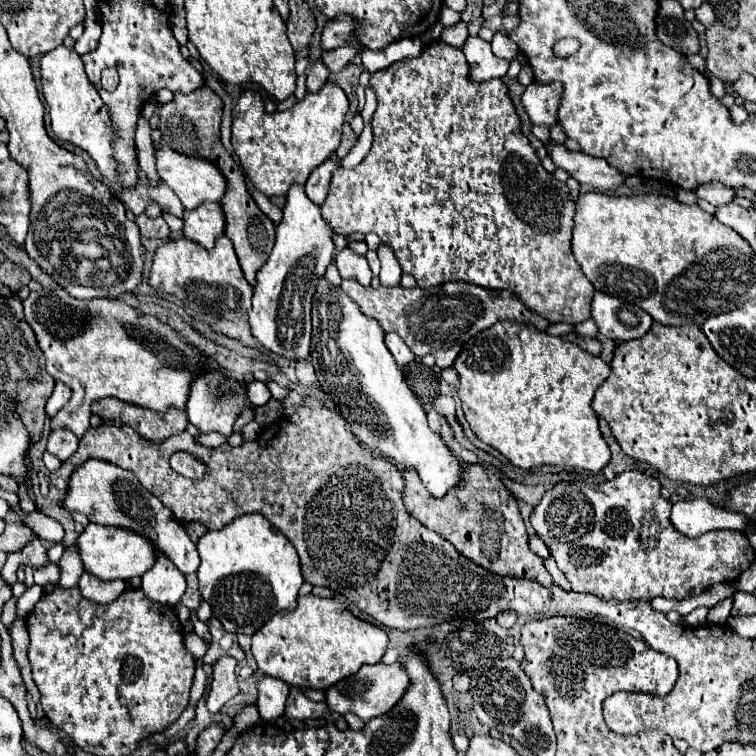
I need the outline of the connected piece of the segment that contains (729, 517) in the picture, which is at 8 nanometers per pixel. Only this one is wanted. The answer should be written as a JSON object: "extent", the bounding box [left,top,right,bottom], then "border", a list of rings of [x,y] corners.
{"extent":[670,499,750,539],"border":[[[708,499],[676,501],[672,505],[670,521],[682,535],[690,539],[700,537],[714,529],[736,529],[736,531],[750,529],[750,523],[744,519],[744,515],[712,505]]]}

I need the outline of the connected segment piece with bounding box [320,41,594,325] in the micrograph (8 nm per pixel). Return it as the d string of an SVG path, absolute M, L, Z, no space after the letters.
M434 41L424 47L424 53L416 59L406 59L400 63L394 63L388 69L376 71L370 75L370 87L376 93L376 113L372 117L372 129L374 129L374 143L368 151L368 155L358 163L354 169L338 167L332 173L330 179L330 193L328 199L322 203L322 219L330 225L334 233L340 233L348 237L354 231L362 233L376 233L384 245L390 245L396 259L402 265L404 273L410 273L416 281L418 287L426 289L430 285L442 285L448 281L464 281L464 283L474 283L484 289L508 289L512 291L530 311L536 311L542 315L546 321L558 323L582 323L584 319L590 319L590 301L594 295L594 285L586 279L582 273L578 261L574 259L570 251L570 241L572 241L572 223L574 223L574 201L568 193L566 183L560 183L544 171L540 165L540 159L536 151L530 147L528 139L520 133L520 119L516 115L516 109L508 97L506 85L502 79L490 79L488 83L470 83L468 79L468 63L462 53L462 49L456 49L452 45L446 45L442 41Z

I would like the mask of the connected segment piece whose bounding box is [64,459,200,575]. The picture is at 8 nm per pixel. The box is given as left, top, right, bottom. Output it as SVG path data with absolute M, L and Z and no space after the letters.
M90 459L80 469L74 471L70 477L70 491L66 493L64 507L74 513L84 513L90 521L98 525L110 525L110 527L122 527L128 531L136 531L138 535L150 539L156 549L156 557L168 555L168 559L184 573L194 573L198 569L200 557L196 551L196 545L190 541L184 525L174 519L168 507L164 507L154 495L150 495L136 479L134 473L114 467L112 463Z

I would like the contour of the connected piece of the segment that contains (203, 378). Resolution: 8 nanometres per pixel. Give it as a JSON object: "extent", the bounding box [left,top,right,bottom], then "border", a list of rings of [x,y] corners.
{"extent":[186,369,250,435],"border":[[[214,369],[208,375],[200,375],[194,383],[192,383],[192,391],[190,391],[190,399],[186,405],[186,415],[188,421],[200,429],[200,433],[222,433],[222,435],[230,435],[232,433],[232,425],[236,421],[236,417],[240,415],[240,411],[250,405],[246,399],[246,383],[244,381],[232,381],[228,379],[222,369]]]}

